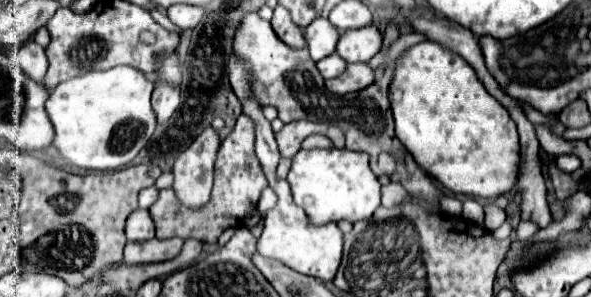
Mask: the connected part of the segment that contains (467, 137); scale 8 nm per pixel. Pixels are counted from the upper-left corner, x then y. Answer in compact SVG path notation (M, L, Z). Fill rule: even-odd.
M431 40L409 48L395 68L389 100L397 138L415 162L453 194L489 200L517 186L521 174L517 126L459 54Z

